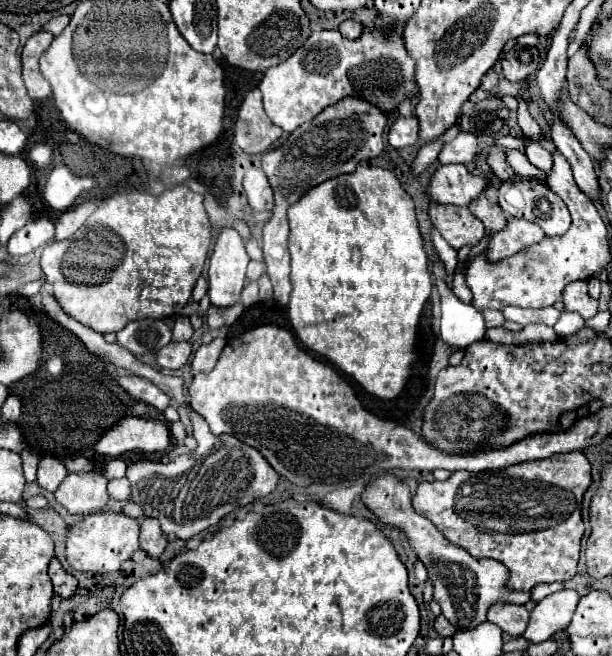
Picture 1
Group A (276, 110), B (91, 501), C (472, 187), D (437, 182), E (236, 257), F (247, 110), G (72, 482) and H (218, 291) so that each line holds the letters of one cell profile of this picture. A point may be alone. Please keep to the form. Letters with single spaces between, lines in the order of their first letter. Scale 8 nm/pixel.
A
B G
C D
E H
F

